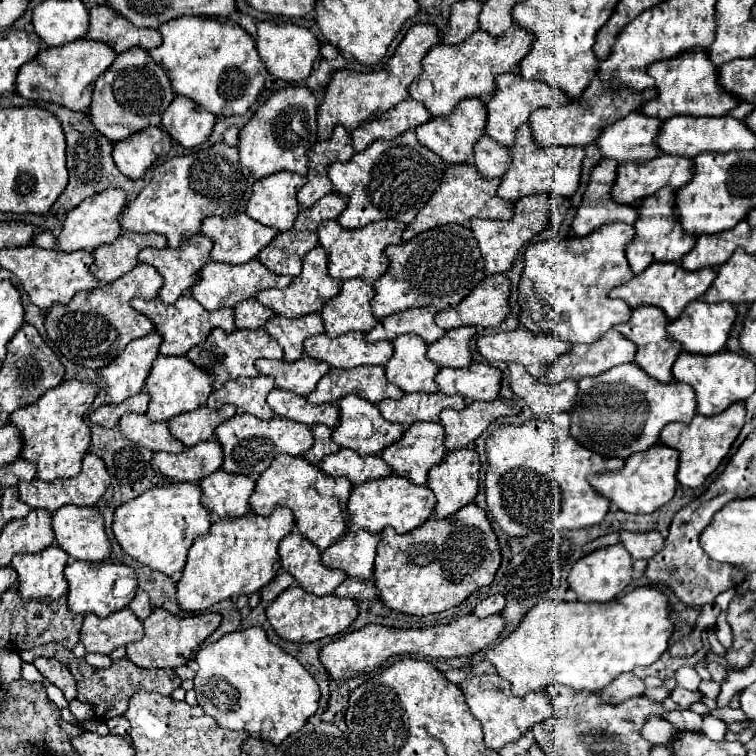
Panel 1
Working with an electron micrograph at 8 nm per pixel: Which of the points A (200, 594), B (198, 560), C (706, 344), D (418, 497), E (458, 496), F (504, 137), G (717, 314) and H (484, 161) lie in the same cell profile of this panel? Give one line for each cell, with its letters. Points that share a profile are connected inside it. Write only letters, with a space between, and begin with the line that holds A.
A B
C G
D
E
F
H

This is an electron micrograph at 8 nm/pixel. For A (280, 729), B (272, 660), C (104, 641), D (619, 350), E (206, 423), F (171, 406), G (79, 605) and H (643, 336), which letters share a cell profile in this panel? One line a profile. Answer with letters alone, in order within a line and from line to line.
A B
C
D
E
F
G
H

